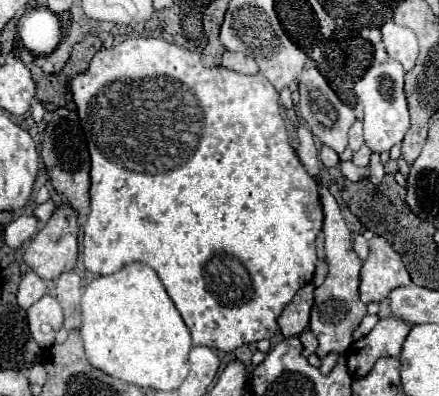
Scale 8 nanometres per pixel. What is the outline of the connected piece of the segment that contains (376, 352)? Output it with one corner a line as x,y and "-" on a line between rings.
382,318
374,330
356,340
346,350
348,372
354,378
364,378
376,364
376,360
384,356
398,356
402,352
402,344
410,332
410,324
398,318

